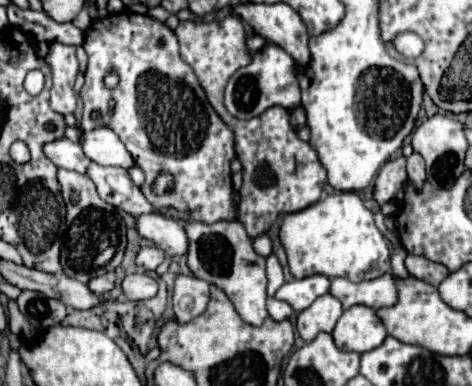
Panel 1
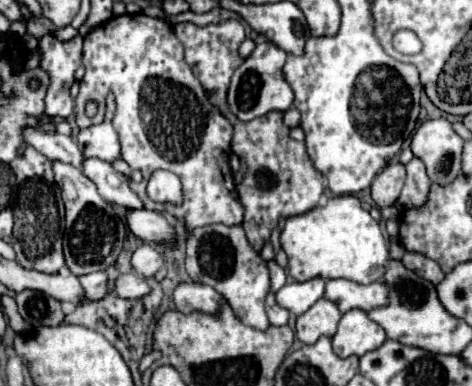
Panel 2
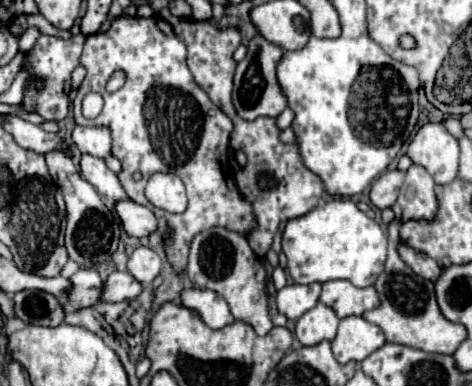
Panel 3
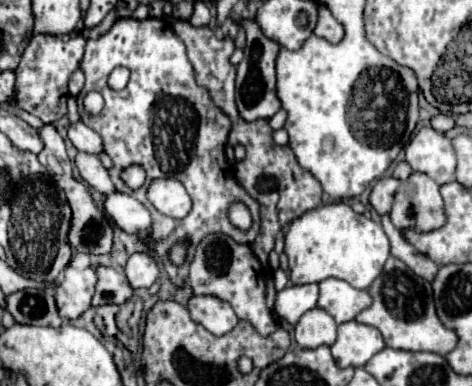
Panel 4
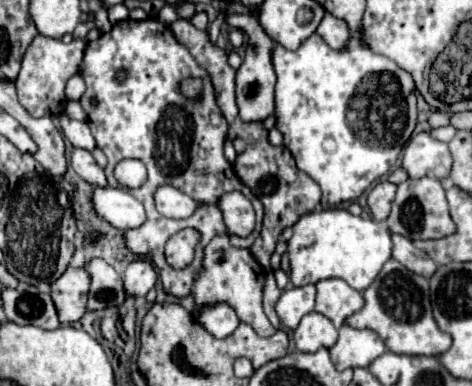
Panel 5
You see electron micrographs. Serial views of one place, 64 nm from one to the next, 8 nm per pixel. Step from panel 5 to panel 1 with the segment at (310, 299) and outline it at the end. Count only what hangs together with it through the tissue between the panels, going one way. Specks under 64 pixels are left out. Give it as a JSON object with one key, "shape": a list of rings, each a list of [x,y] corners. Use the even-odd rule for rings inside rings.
{"shape":[[[316,274],[300,280],[294,278],[292,282],[282,284],[282,288],[276,292],[276,298],[288,302],[296,312],[302,312],[328,290],[330,290],[330,278],[324,274]]]}

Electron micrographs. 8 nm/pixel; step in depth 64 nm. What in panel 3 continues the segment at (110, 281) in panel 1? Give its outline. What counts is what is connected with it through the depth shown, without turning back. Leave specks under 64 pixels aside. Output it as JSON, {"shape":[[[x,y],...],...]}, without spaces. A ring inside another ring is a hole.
{"shape":[[[78,270],[70,280],[72,290],[68,294],[68,302],[74,306],[74,310],[100,302],[100,288],[104,286],[104,280],[96,270]]]}

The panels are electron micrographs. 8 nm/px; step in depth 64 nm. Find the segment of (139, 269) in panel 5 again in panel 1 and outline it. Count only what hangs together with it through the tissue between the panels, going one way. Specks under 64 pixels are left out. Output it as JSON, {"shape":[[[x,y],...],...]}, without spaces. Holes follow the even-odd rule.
{"shape":[[[148,246],[148,248],[142,248],[138,252],[136,262],[142,270],[156,270],[164,258],[166,258],[166,254],[158,246]]]}

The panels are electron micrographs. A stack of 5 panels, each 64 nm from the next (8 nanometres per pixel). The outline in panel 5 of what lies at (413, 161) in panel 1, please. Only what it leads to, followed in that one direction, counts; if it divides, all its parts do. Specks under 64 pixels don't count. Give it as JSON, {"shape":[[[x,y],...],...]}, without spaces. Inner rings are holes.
{"shape":[[[428,176],[420,180],[406,180],[398,186],[396,198],[392,202],[392,212],[386,220],[392,232],[398,232],[410,240],[426,240],[426,238],[442,238],[456,232],[456,226],[448,214],[446,192],[440,180],[432,180]]]}

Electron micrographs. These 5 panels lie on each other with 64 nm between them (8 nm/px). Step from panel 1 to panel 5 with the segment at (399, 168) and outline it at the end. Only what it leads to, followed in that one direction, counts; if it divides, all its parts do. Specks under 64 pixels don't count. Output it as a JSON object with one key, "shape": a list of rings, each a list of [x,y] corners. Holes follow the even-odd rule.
{"shape":[[[384,180],[384,182],[378,182],[372,192],[368,194],[368,206],[372,210],[372,216],[382,222],[388,218],[390,214],[390,206],[392,206],[392,200],[394,200],[394,194],[396,194],[396,184]]]}

